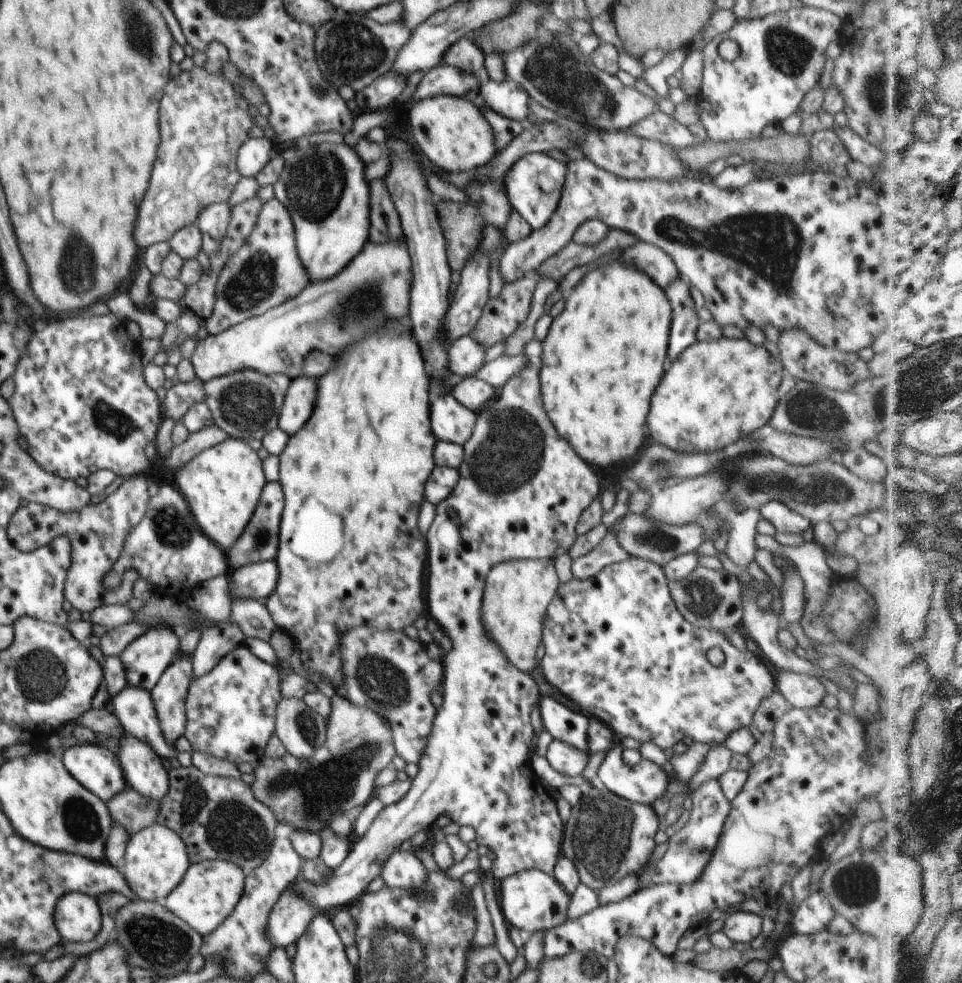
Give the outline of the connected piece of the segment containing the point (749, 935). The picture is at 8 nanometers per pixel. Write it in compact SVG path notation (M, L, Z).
M737 910L728 914L722 931L732 942L752 942L763 930L763 918L755 913Z

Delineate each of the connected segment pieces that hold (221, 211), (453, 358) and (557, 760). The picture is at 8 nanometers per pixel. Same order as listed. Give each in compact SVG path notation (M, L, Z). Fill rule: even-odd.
M224 201L207 206L198 215L196 224L201 230L204 251L209 258L220 250L231 221L233 208Z
M471 335L452 341L447 352L447 368L450 373L459 377L474 377L486 363L486 349Z
M558 739L550 743L546 758L554 770L566 776L580 776L588 764L586 752Z

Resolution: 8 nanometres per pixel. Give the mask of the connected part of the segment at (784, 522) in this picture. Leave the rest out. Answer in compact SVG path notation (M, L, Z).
M768 501L760 508L762 516L769 520L777 532L801 533L808 529L811 522L802 517L783 503L783 501Z

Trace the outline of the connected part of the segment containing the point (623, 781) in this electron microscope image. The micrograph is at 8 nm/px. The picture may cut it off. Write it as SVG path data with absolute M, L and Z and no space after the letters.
M620 744L613 745L599 766L597 775L611 793L633 803L652 806L656 799L662 798L666 794L670 772L666 772L663 767L646 759L642 759L637 765L629 766L622 761L624 750Z

